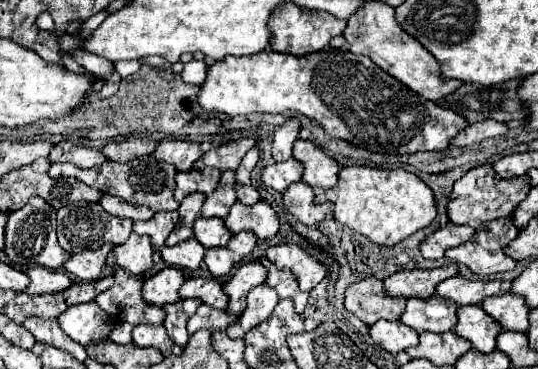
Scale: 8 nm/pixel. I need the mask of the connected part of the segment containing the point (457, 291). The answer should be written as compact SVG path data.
M459 275L445 279L437 285L437 295L453 301L455 305L481 305L481 301L489 295L499 295L503 283L495 281L469 281Z

